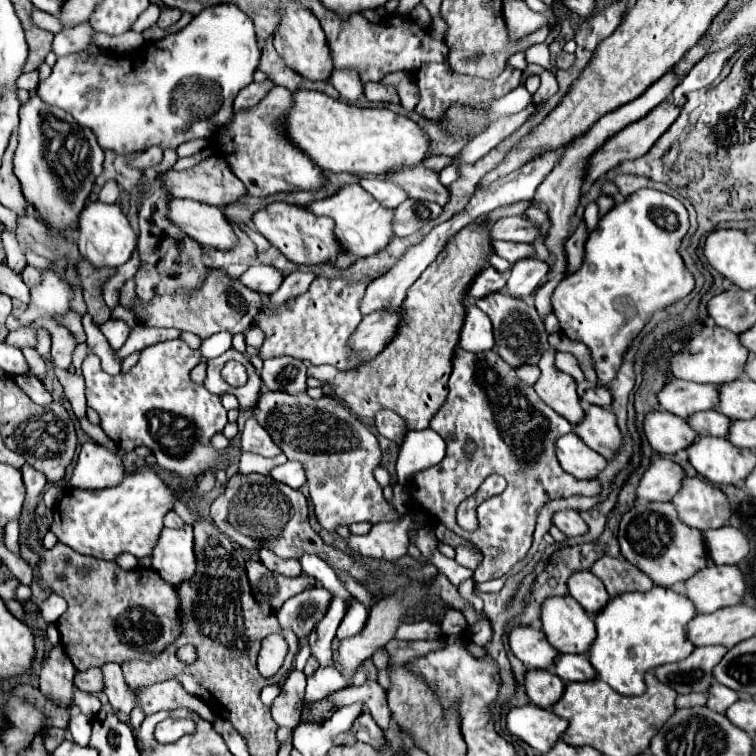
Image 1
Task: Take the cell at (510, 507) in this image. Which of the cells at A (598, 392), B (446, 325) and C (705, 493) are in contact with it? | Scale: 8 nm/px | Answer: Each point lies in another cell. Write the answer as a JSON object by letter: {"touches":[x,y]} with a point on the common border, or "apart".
{"A":"apart","B":{"touches":[447,385]},"C":"apart"}

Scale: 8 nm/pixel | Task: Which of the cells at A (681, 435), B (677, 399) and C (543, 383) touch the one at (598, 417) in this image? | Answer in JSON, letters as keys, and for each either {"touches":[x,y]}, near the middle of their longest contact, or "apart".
{"A":"apart","B":"apart","C":{"touches":[582,417]}}

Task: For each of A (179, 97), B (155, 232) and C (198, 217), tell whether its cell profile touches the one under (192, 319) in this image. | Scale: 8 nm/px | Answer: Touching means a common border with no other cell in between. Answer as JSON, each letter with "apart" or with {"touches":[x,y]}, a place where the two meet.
{"A":"apart","B":{"touches":[175,293]},"C":"apart"}

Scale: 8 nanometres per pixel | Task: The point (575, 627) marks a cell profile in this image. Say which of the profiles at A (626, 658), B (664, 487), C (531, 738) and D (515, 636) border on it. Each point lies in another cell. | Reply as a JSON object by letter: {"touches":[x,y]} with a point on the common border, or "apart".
{"A":{"touches":[595,633]},"B":"apart","C":"apart","D":{"touches":[548,641]}}

